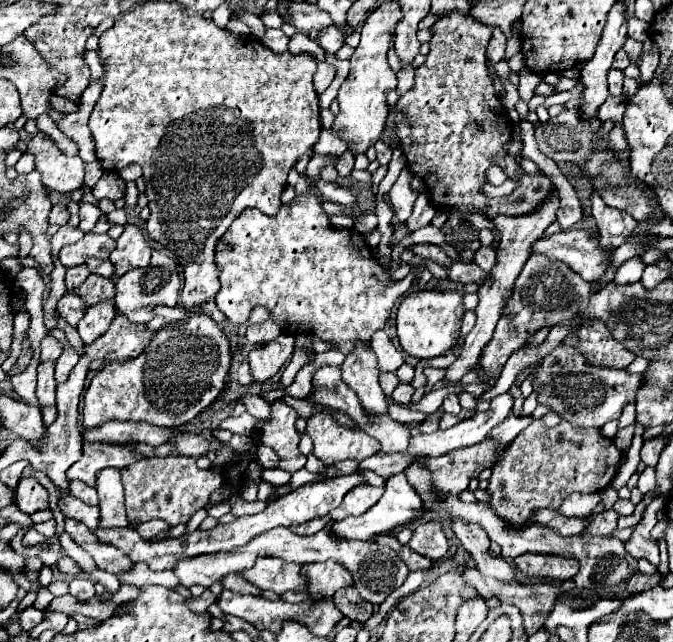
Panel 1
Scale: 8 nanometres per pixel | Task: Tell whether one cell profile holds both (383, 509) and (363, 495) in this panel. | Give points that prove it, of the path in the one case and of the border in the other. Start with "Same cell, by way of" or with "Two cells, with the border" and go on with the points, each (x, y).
Two cells, with the border (333, 521), (340, 521), (348, 516), (361, 516), (363, 513), (366, 513), (367, 509), (372, 508), (378, 502), (379, 497), (383, 496), (383, 487)

